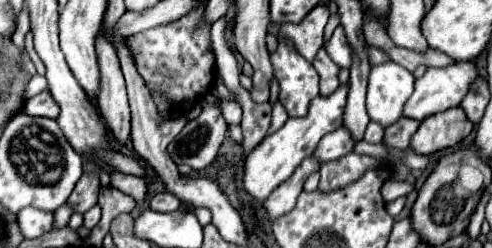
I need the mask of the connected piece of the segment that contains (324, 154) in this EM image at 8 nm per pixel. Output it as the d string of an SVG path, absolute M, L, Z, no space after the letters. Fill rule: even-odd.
M336 129L322 137L322 141L318 143L318 147L312 153L312 159L332 161L332 159L338 159L338 157L350 153L354 145L356 145L356 141L352 141L352 137L346 129Z

